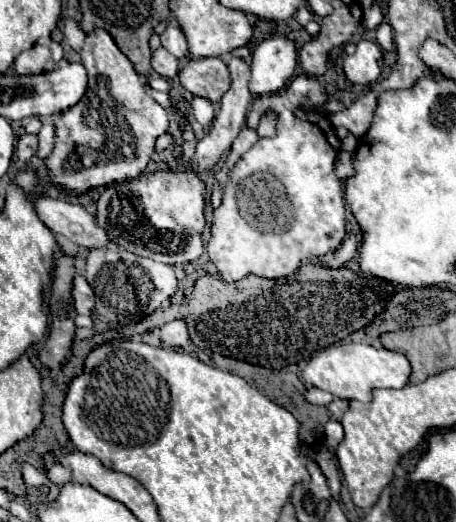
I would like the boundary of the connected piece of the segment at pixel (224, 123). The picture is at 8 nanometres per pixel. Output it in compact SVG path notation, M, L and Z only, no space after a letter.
M225 55L223 61L227 63L229 73L231 73L231 87L229 87L229 91L223 95L223 99L221 99L221 103L219 103L219 113L217 113L217 117L213 119L213 125L211 125L209 135L203 137L201 141L197 141L197 151L195 151L193 163L195 163L195 169L197 169L199 173L213 169L213 167L217 165L217 161L223 157L223 153L231 147L233 139L239 135L241 127L245 125L245 115L247 115L247 109L249 109L251 99L253 99L253 95L249 93L249 87L247 87L249 77L251 77L251 67L249 67L243 59L229 57L229 55Z

